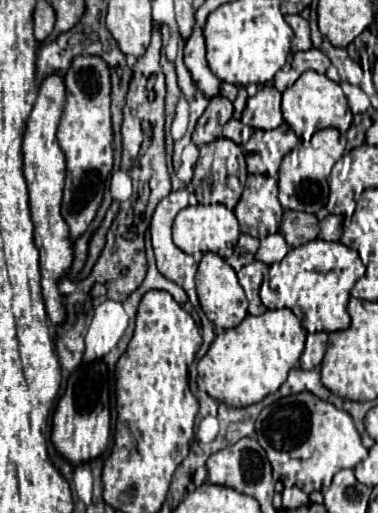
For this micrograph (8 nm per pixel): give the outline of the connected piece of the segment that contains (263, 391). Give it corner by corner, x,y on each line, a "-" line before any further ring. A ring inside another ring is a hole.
288,308
266,310
260,316
248,314
240,326
224,330
216,336
210,350
198,362
198,376
204,384
204,390
218,402
224,402
234,408
256,404
268,394
274,394
286,382
288,372
296,366
296,362
302,356
304,340
306,340
306,330
302,328
302,322
294,316
294,312

